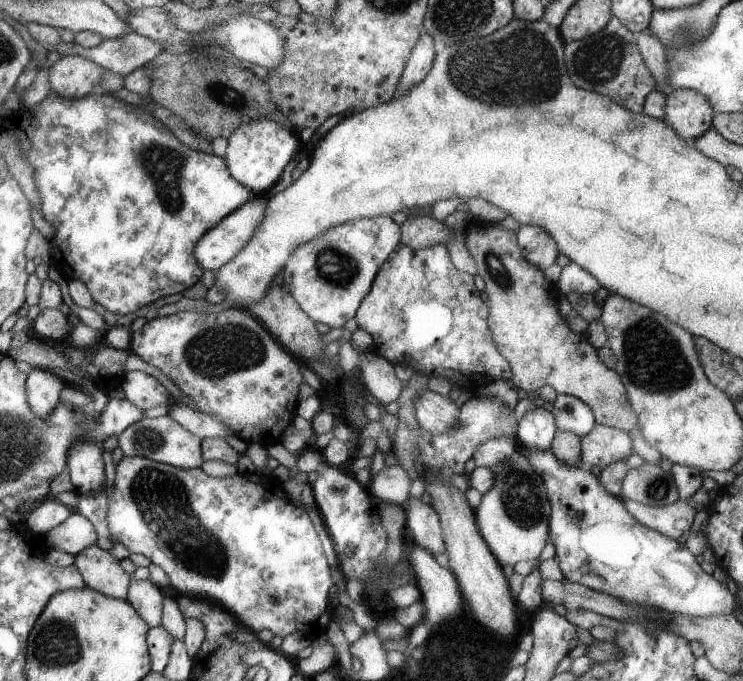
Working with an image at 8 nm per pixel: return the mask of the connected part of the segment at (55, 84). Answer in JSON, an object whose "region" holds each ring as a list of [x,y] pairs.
{"region":[[[64,55],[50,68],[51,92],[72,100],[88,96],[100,84],[104,72],[106,68],[96,61],[80,55]]]}

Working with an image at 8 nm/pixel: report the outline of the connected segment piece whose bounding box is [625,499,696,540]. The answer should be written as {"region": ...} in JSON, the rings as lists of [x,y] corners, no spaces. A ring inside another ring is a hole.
{"region":[[[682,499],[665,507],[649,507],[633,500],[625,503],[627,510],[640,524],[656,529],[674,540],[690,532],[696,513],[696,510]]]}

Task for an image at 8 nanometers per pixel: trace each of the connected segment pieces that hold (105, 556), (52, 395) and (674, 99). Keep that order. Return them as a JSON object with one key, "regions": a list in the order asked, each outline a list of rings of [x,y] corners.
{"regions":[[[[98,544],[89,546],[75,556],[73,565],[82,573],[88,587],[111,597],[127,598],[130,576],[110,551]]],[[[32,369],[26,378],[26,391],[33,413],[45,417],[58,406],[62,388],[68,386],[58,375],[46,369]]],[[[674,89],[665,95],[665,122],[689,143],[714,127],[711,101],[694,89]]]]}

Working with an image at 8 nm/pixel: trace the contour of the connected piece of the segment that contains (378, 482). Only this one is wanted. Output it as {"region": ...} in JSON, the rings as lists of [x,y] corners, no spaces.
{"region":[[[385,466],[371,479],[372,494],[382,502],[401,505],[408,498],[411,477],[400,466]]]}

